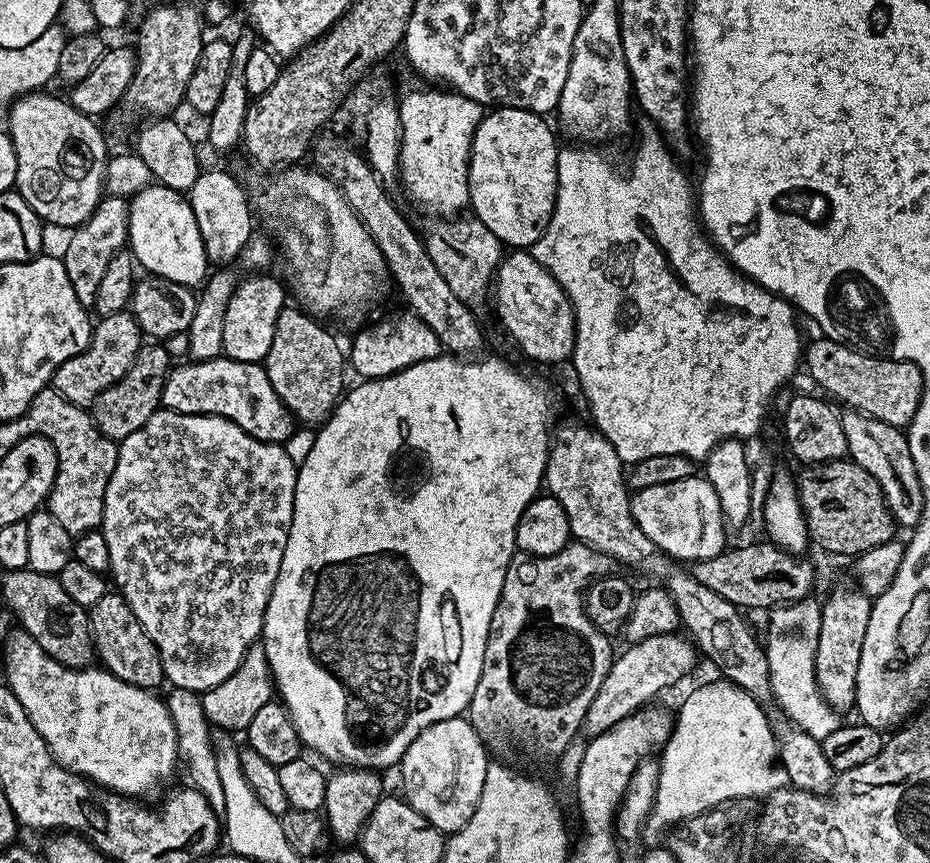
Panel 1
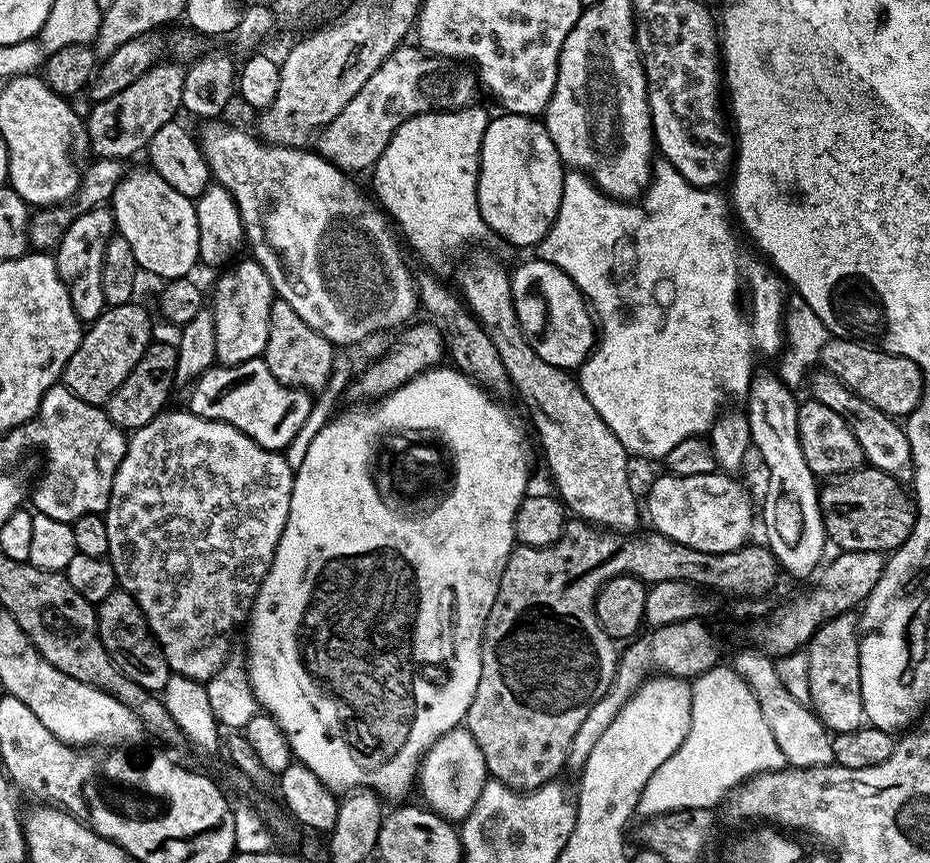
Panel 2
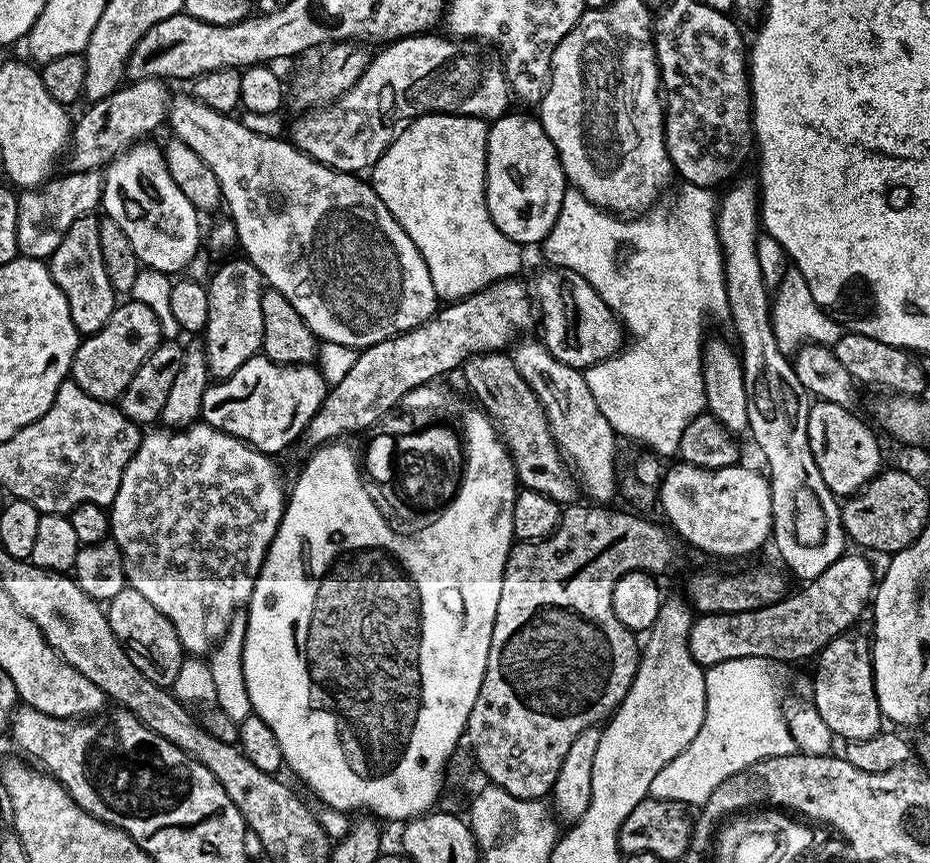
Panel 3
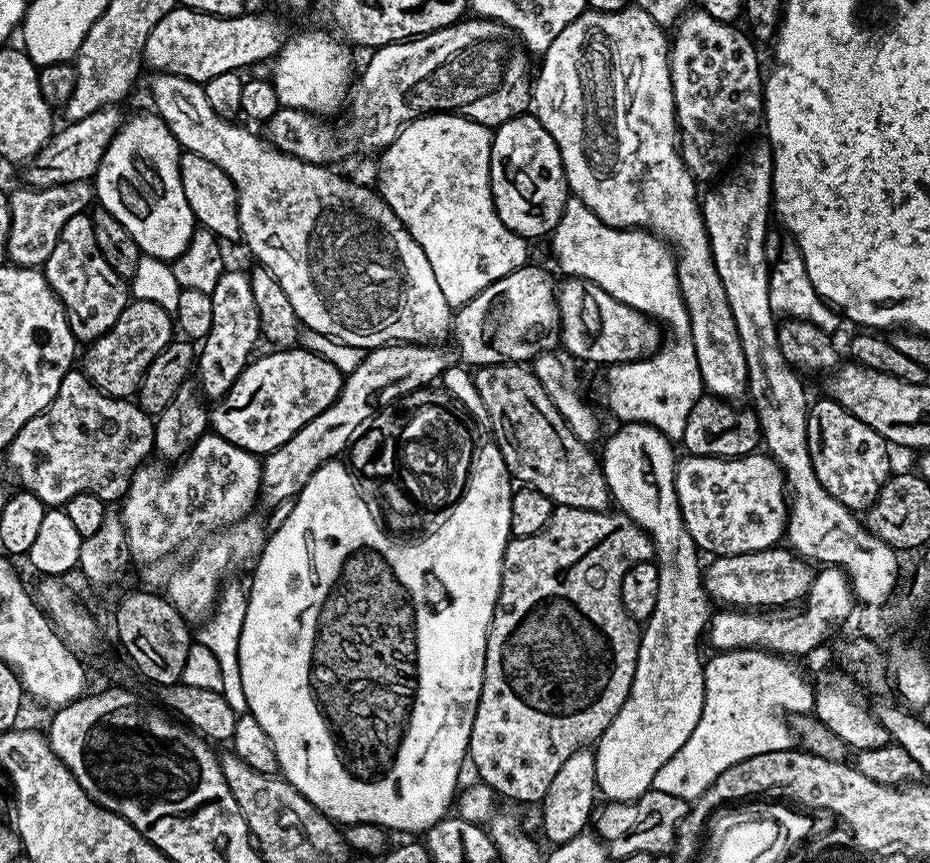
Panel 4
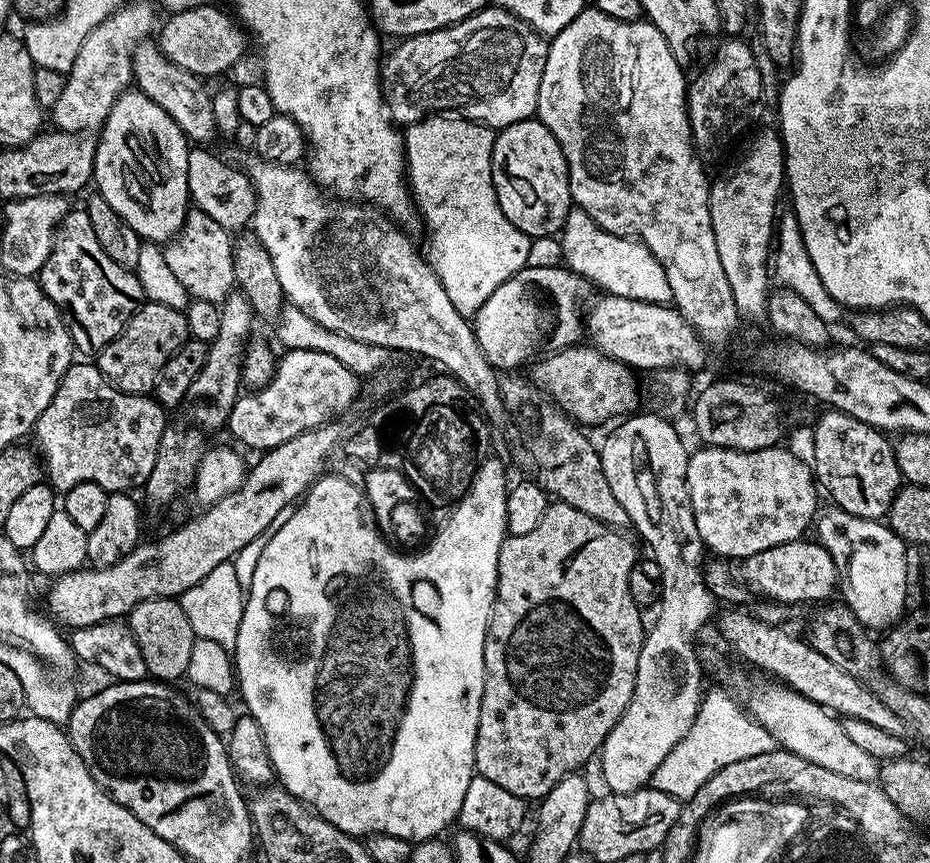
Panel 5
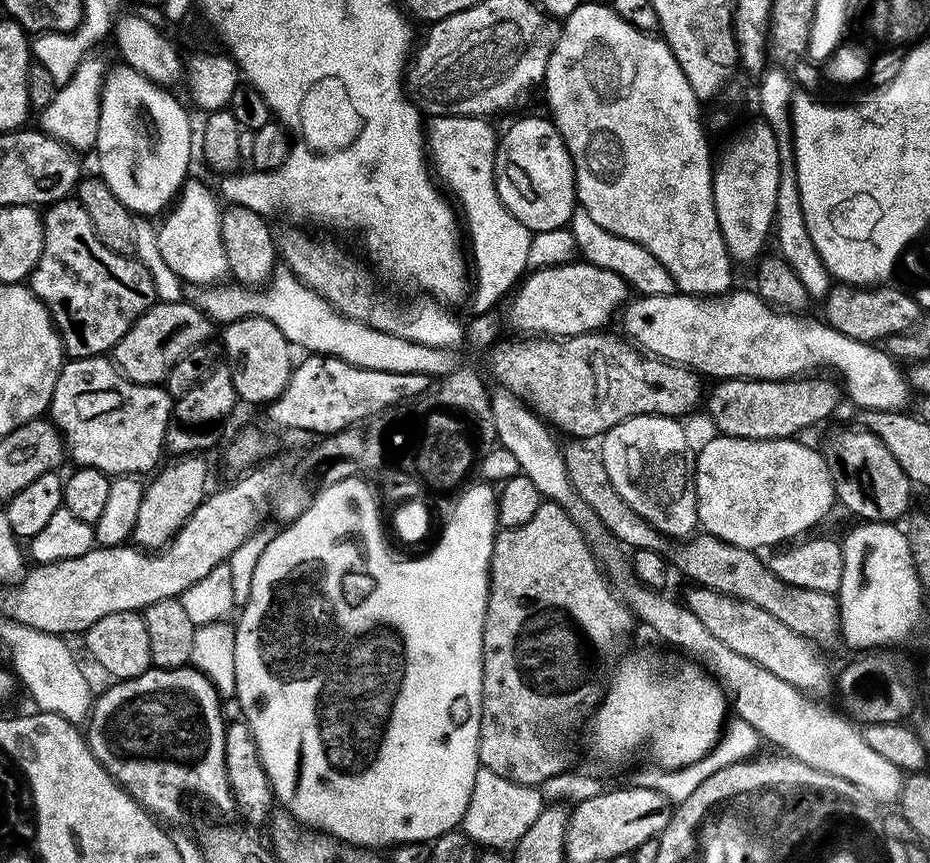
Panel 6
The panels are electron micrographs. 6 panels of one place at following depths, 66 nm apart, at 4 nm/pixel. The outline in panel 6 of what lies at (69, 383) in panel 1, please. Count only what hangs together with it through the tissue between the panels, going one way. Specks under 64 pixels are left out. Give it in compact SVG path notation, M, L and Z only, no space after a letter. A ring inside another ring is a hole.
M161 303L148 308L126 330L123 338L116 343L114 363L127 380L135 384L159 385L167 381L170 370L188 352L201 347L212 332L213 321L195 303Z

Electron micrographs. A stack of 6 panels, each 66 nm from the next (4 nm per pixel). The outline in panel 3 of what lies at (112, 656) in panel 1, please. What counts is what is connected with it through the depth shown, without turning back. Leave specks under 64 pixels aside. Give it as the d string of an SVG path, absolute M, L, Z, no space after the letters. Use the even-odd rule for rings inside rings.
M127 586L118 594L114 594L112 600L107 601L106 613L110 629L122 649L134 662L134 666L158 686L171 689L186 659L184 647L180 645L180 639L172 623L143 594L138 594L138 590Z

